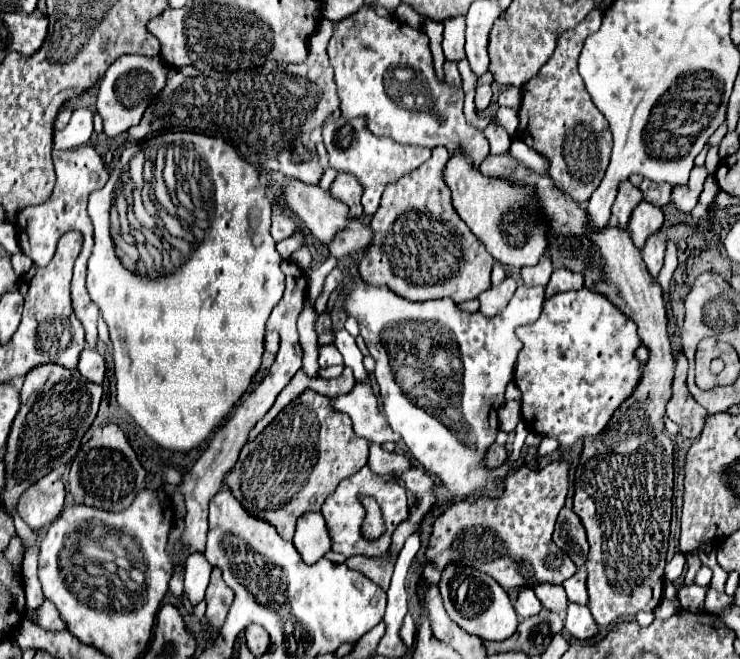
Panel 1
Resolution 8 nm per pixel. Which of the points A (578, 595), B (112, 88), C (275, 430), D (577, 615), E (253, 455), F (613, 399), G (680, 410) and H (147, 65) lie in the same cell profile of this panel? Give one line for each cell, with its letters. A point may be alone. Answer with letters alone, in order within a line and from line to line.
A
B H
C E
D
F
G

